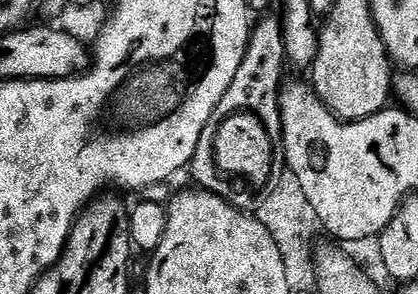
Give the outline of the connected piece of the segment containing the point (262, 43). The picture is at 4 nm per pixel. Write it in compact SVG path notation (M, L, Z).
M274 18L274 20L262 20L253 25L250 33L250 41L246 47L244 54L244 62L240 62L240 70L236 70L236 78L232 78L232 86L228 86L228 90L224 94L224 98L220 98L220 102L216 106L216 110L212 110L212 118L208 118L208 126L204 126L204 130L200 134L200 142L196 146L196 154L194 159L188 165L188 172L194 175L194 180L199 189L211 192L217 196L225 196L226 200L232 204L232 190L228 191L227 186L218 184L220 173L216 156L210 158L210 152L216 154L216 150L212 150L212 136L216 130L216 124L222 120L222 116L226 116L232 108L254 108L264 122L268 124L270 132L274 134L274 140L282 140L282 115L280 114L280 85L283 83L282 71L288 68L286 51L284 50L284 38L282 37L282 21Z

